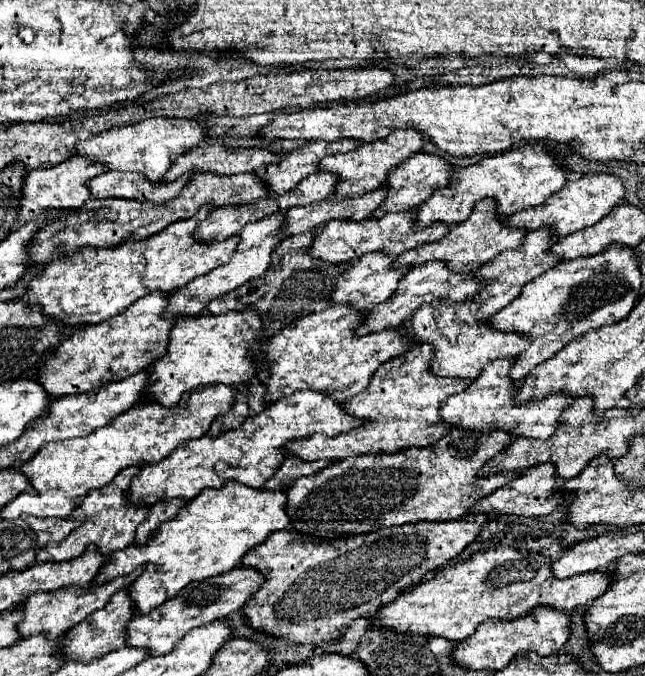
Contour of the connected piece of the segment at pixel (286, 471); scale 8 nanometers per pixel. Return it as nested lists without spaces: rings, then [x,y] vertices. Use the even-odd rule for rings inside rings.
[[[293,455],[285,457],[283,465],[277,469],[277,473],[263,485],[265,489],[271,491],[287,491],[289,485],[295,483],[295,479],[303,477],[303,475],[313,475],[315,471],[321,471],[325,465],[329,465],[331,461],[317,461],[317,463],[301,463],[301,459],[293,459]]]

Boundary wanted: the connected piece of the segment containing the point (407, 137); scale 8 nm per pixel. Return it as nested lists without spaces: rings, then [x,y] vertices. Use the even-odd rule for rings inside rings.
[[[397,129],[393,131],[393,135],[387,135],[385,139],[377,139],[377,143],[361,143],[355,151],[349,151],[345,155],[325,155],[321,159],[321,169],[333,171],[339,175],[335,199],[361,195],[367,191],[375,191],[381,183],[385,183],[385,175],[389,175],[389,171],[397,167],[397,163],[403,163],[407,157],[421,151],[423,141],[425,141],[425,135],[421,135],[421,131]]]

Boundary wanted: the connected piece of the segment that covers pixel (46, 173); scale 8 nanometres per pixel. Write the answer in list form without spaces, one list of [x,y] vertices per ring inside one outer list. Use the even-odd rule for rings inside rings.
[[[75,155],[55,167],[29,171],[23,181],[23,201],[21,201],[19,219],[29,221],[45,209],[79,209],[79,207],[83,207],[83,203],[87,199],[91,199],[89,187],[85,187],[85,183],[105,169],[107,167],[101,163],[91,163],[91,159],[81,159],[79,155]]]

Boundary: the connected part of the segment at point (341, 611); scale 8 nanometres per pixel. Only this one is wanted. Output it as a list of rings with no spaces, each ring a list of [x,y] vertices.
[[[465,515],[443,523],[425,521],[377,529],[369,535],[351,535],[331,539],[329,543],[297,539],[293,529],[275,531],[241,561],[243,567],[255,567],[267,579],[245,603],[245,617],[251,627],[259,625],[255,629],[293,643],[331,643],[349,629],[351,621],[375,617],[383,605],[407,593],[413,587],[413,577],[423,581],[427,573],[437,571],[459,555],[487,521],[489,515]]]

